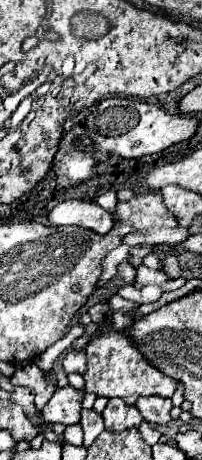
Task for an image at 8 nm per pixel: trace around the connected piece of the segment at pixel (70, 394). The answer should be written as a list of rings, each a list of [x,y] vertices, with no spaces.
[[[72,386],[58,388],[42,410],[44,420],[46,422],[60,422],[64,426],[78,424],[80,410],[82,410],[82,398],[84,398],[84,392],[78,392]]]

